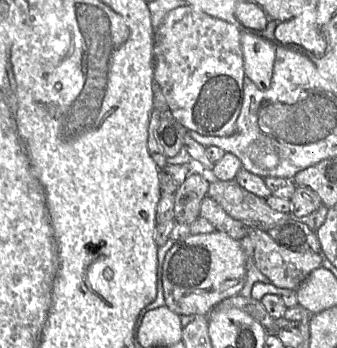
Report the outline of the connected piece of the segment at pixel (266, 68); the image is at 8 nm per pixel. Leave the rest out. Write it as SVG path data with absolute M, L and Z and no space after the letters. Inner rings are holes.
M245 32L240 35L240 43L245 76L260 90L268 90L271 86L277 46L262 37Z

